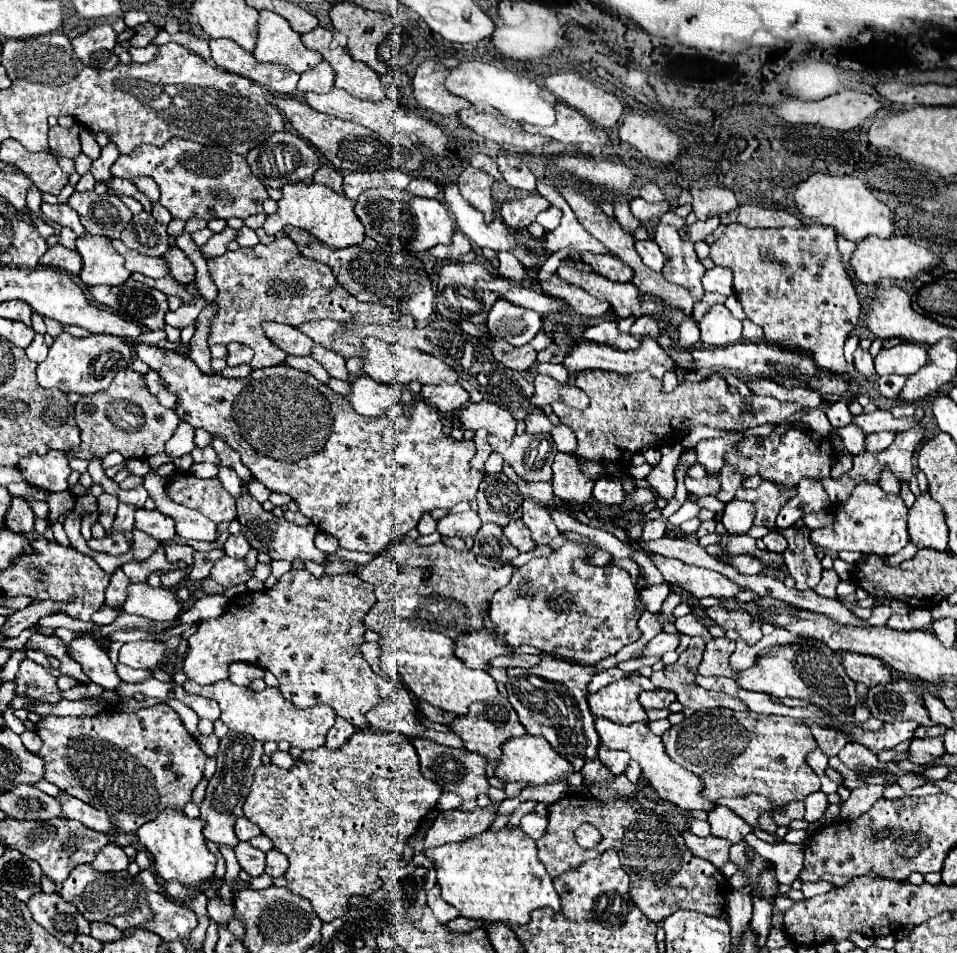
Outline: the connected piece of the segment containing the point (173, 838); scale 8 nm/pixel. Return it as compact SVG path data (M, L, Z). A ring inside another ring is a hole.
M167 807L163 813L159 813L157 819L147 821L139 831L139 843L153 855L155 871L163 881L179 881L183 885L197 885L201 881L207 881L213 877L215 871L215 855L205 845L203 839L203 825L205 821L201 817L189 819L183 811Z

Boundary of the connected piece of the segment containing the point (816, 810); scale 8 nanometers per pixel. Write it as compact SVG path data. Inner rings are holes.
M817 791L817 793L807 795L805 807L807 807L807 813L805 813L803 819L805 819L807 823L819 821L819 819L825 815L825 809L827 809L827 795L825 795L823 791Z

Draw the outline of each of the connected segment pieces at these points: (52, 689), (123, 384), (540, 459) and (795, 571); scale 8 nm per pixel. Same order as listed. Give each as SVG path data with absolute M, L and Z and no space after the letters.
M23 659L19 665L17 677L15 677L15 695L51 703L51 705L63 699L57 687L57 677L31 659Z
M123 369L117 373L109 389L85 395L75 405L75 419L81 429L81 445L73 451L79 457L89 459L91 455L95 455L101 459L111 451L119 451L125 459L147 459L151 455L165 451L165 443L175 433L179 417L173 409L163 407L149 393L143 377L143 373Z
M549 433L515 435L511 441L489 435L489 445L525 481L551 481L551 461L557 453Z
M789 527L787 529L787 551L783 561L789 575L795 579L797 589L813 589L823 573L821 561L815 555L815 547L809 541L809 527Z

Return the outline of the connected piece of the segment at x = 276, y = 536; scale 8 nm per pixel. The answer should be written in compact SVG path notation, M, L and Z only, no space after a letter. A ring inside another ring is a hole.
M243 493L241 497L237 497L237 521L241 523L241 533L247 537L249 545L255 547L259 553L267 553L271 559L287 559L287 561L315 561L321 563L325 559L325 553L321 553L313 539L315 539L315 525L295 525L289 523L285 517L275 517L273 513L265 511L261 507L261 503L257 503L249 493Z

